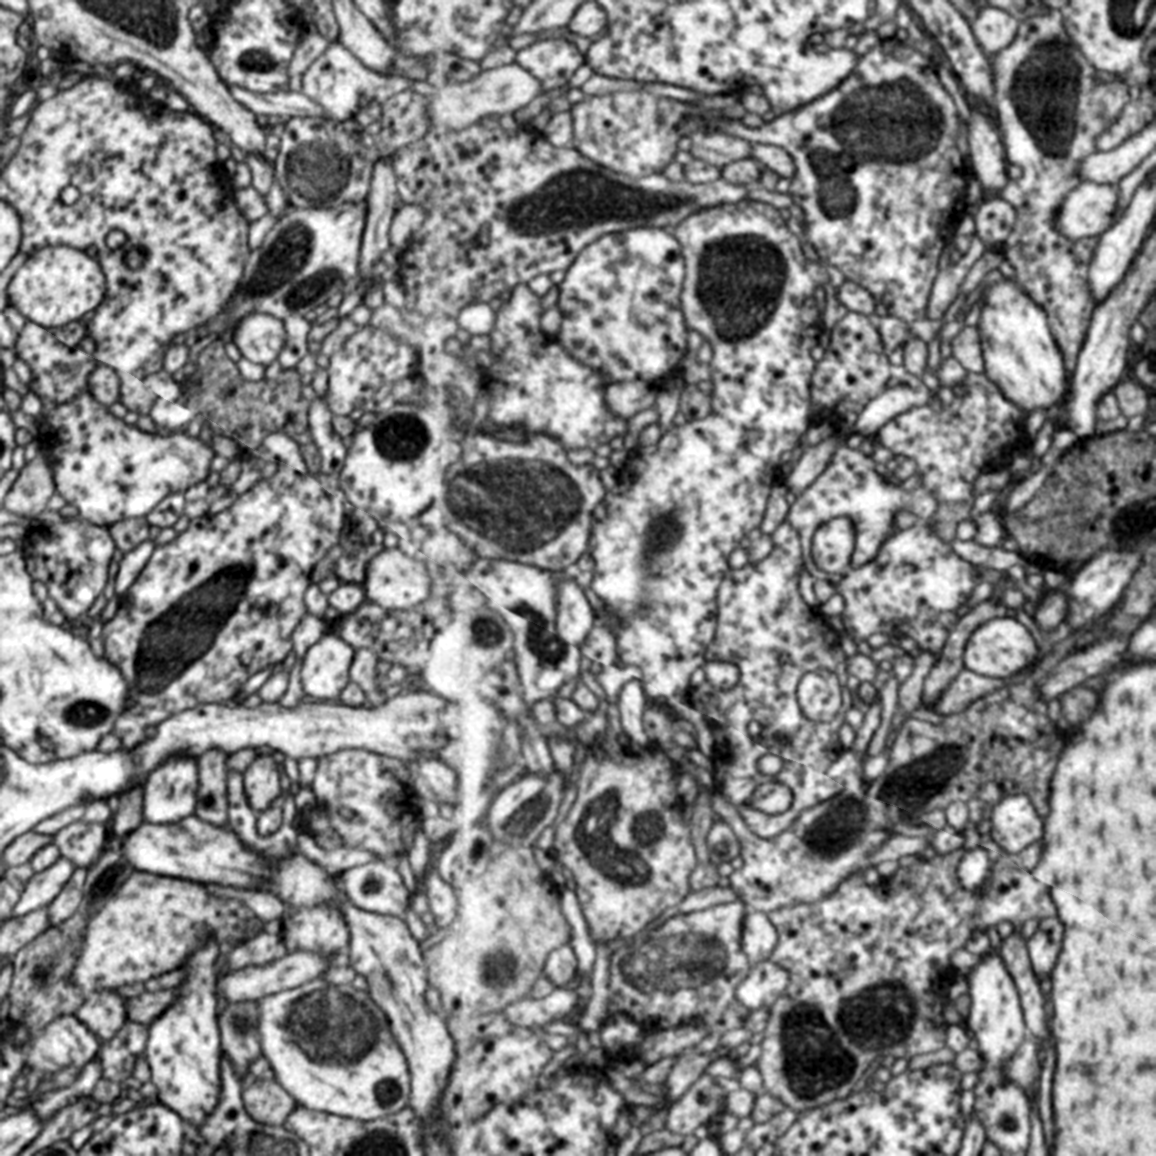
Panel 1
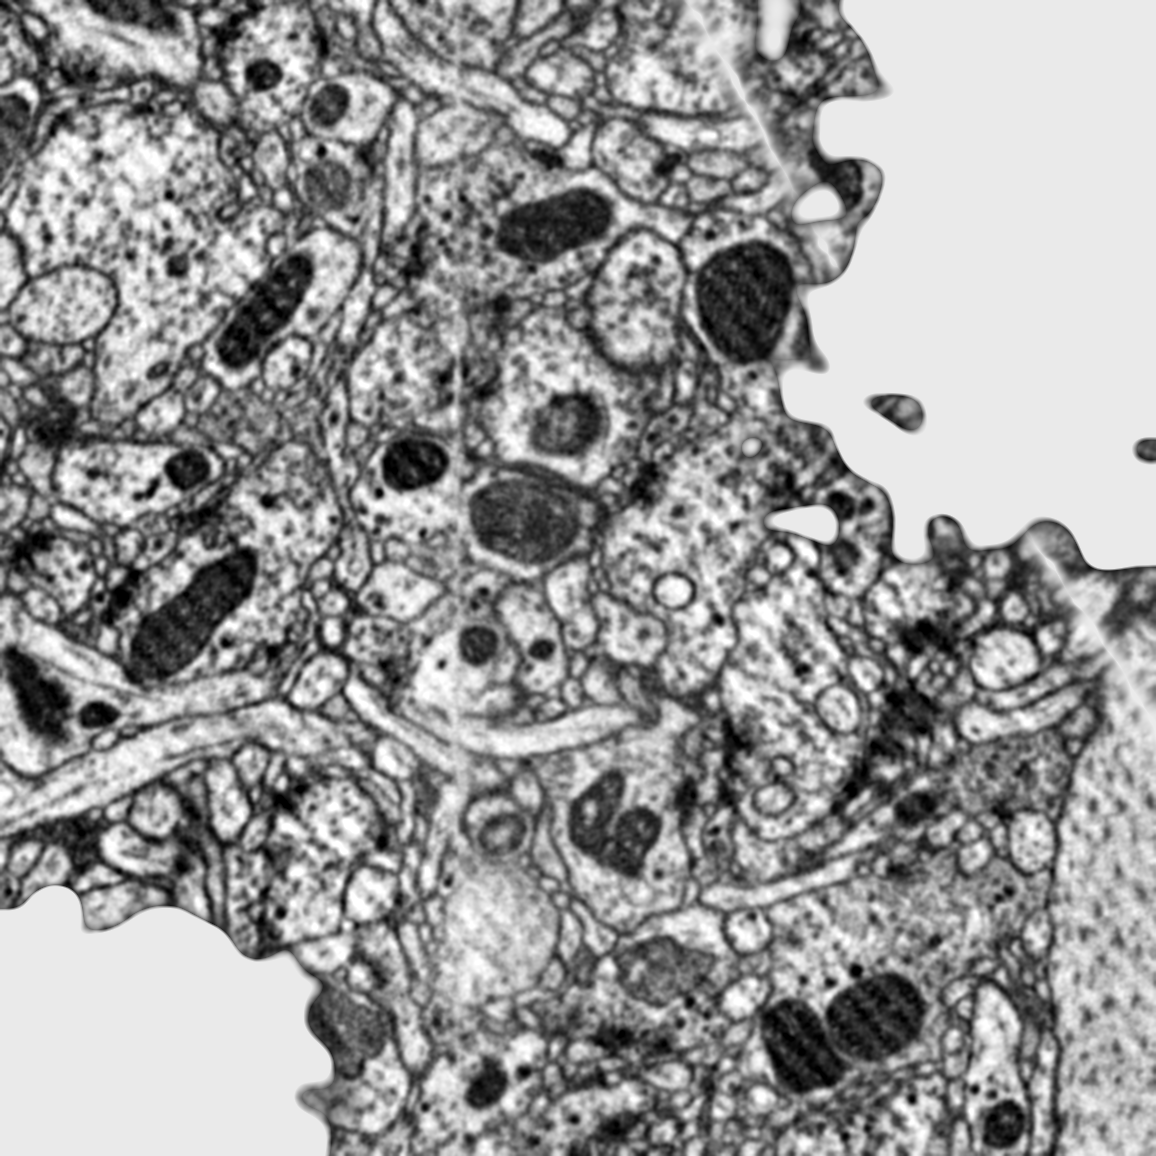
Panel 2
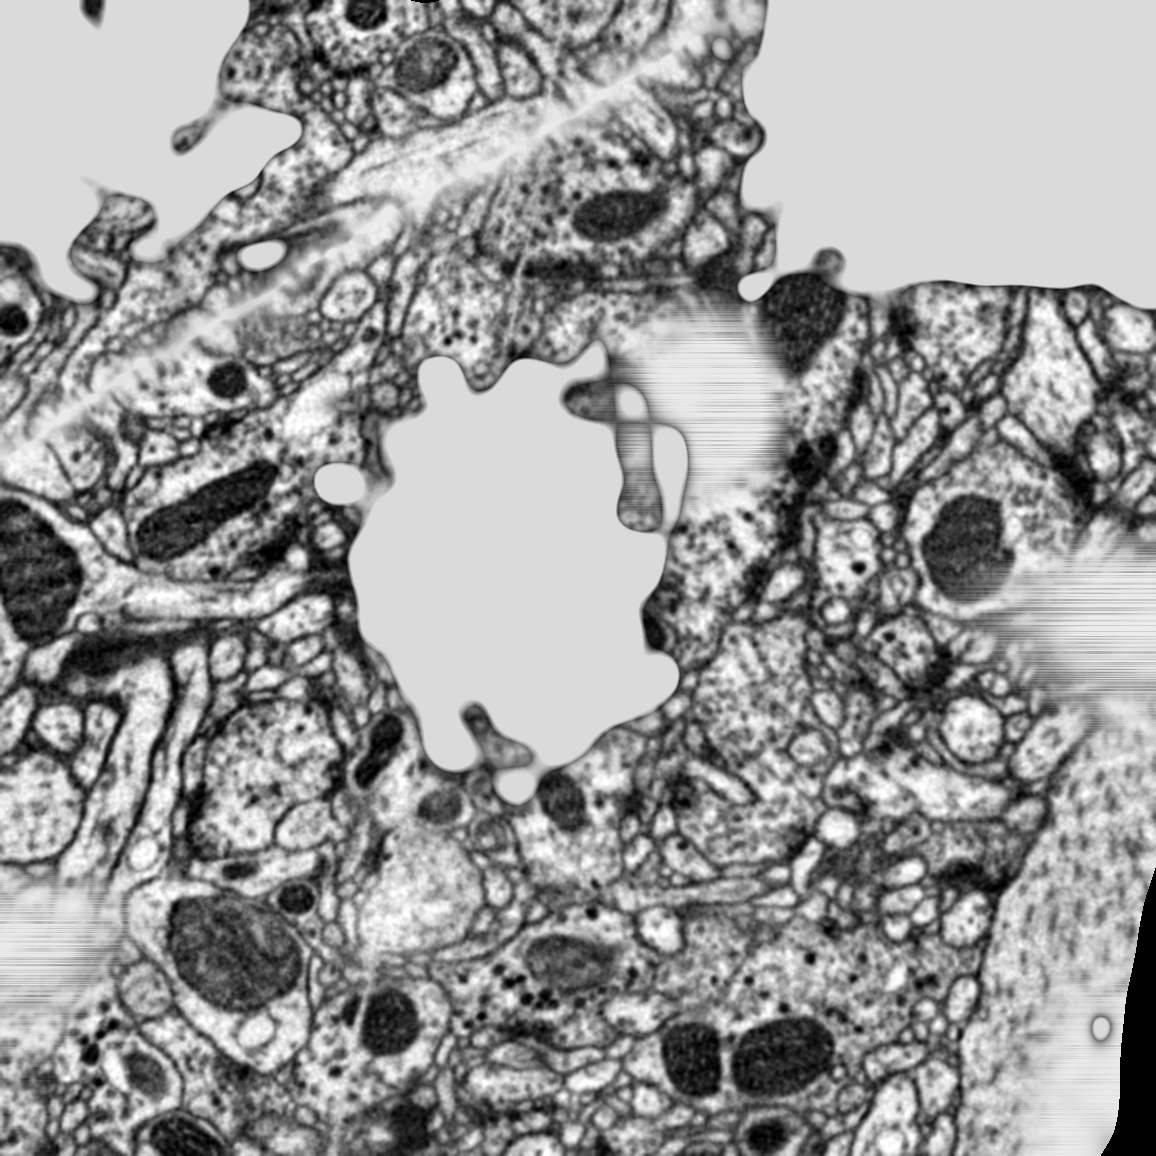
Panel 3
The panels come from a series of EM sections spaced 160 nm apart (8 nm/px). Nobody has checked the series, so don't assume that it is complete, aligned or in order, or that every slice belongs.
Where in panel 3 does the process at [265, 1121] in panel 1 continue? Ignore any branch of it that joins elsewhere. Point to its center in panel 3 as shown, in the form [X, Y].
[142, 987]

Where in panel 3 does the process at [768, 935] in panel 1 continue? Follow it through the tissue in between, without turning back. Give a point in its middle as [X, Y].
[662, 929]

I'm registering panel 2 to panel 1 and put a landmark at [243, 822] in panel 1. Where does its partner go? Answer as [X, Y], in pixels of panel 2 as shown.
[238, 825]

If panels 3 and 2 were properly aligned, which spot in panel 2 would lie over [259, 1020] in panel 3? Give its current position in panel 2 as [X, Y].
[359, 1092]

